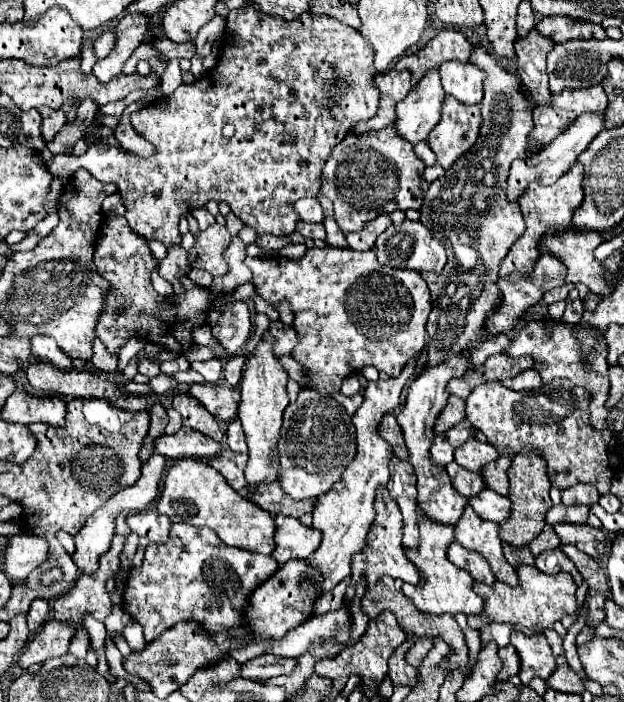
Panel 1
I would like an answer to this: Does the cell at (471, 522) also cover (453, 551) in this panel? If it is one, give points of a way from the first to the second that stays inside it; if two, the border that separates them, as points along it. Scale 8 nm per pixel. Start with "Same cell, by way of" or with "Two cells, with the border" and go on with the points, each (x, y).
Two cells, with the border (456, 541), (470, 550), (480, 552), (490, 563), (497, 581)

